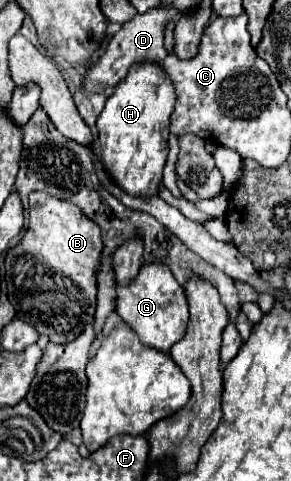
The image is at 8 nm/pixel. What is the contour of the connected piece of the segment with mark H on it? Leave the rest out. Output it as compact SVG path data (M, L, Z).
M136 64L128 78L108 96L98 116L100 162L112 182L130 196L158 196L164 164L168 158L168 124L174 110L174 86L160 66Z

